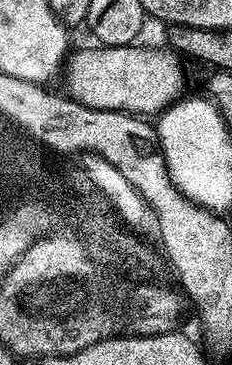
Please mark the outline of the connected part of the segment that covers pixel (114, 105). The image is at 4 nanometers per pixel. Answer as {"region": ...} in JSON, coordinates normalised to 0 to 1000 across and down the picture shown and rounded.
{"region":[[[616,118],[453,123],[341,134],[280,167],[284,252],[302,268],[392,299],[530,301],[578,315],[681,315],[776,274],[789,244],[789,178],[733,132],[629,134]]]}

